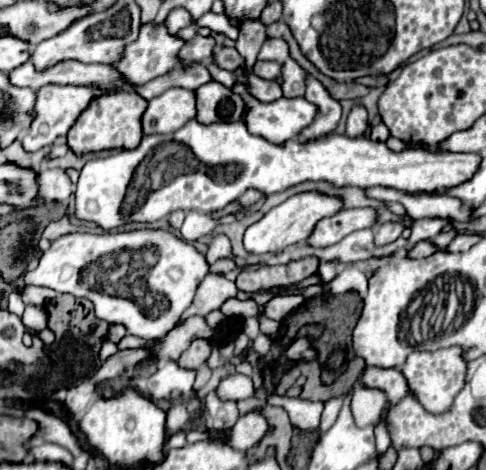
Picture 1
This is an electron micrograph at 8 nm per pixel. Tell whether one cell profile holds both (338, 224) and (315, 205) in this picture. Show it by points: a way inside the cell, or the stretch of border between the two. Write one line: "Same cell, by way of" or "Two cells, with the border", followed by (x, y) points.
Two cells, with the border (305, 243), (320, 220), (334, 216), (334, 214), (344, 209)

